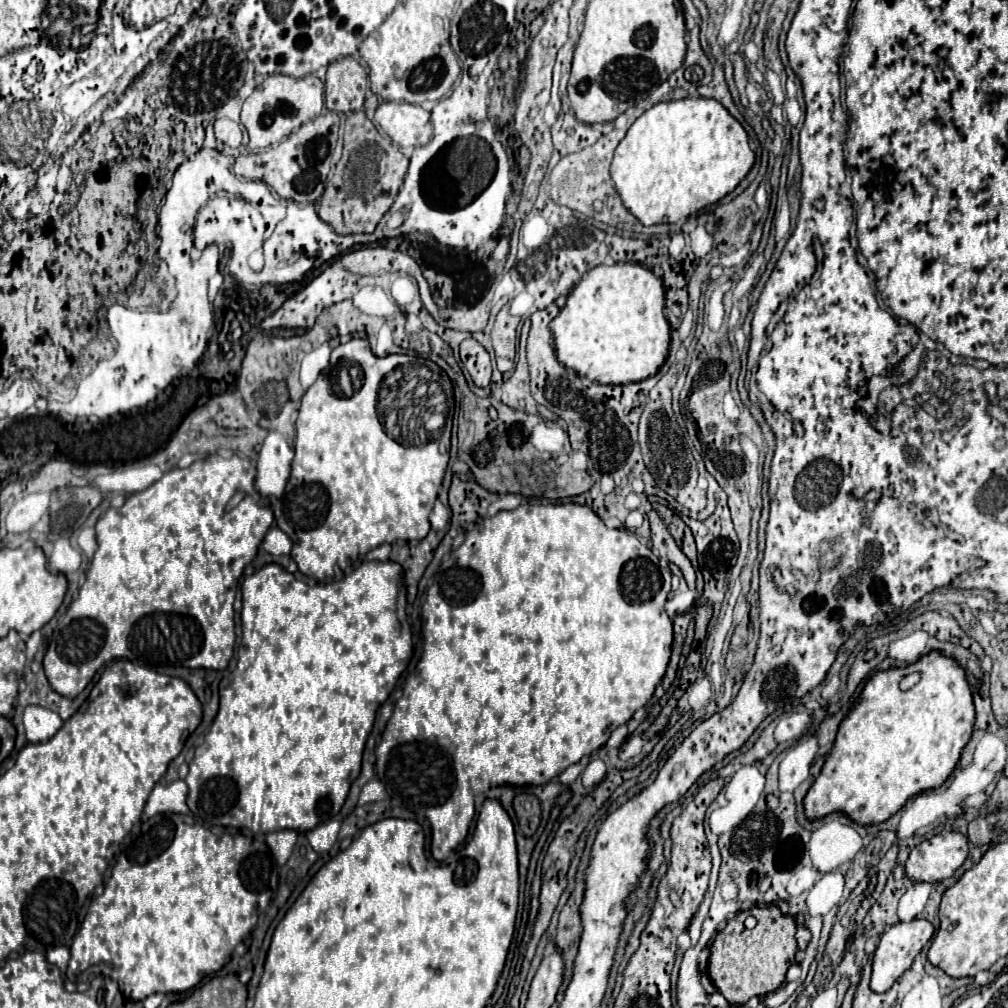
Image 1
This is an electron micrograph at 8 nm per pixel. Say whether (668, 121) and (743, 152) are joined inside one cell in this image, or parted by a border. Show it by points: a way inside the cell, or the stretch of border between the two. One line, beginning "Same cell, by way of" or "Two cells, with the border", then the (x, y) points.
Same cell, by way of (691, 124), (705, 159), (736, 163)

